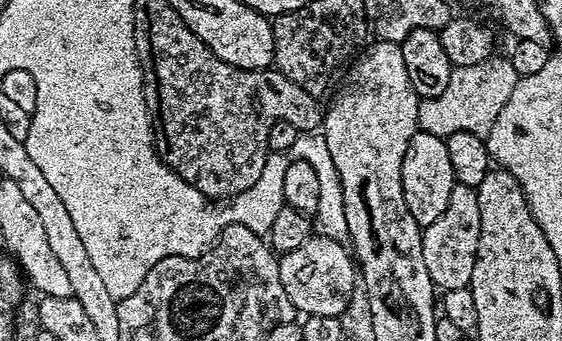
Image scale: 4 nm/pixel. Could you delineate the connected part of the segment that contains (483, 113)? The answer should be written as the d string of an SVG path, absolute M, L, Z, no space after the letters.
M508 58L496 60L479 66L454 68L451 82L447 82L447 90L443 90L443 94L418 103L418 129L434 132L442 138L460 131L469 131L481 137L488 136L491 126L495 126L495 118L499 118L499 110L503 110L507 98L511 98L511 90L515 90L519 79L515 66L511 66Z

